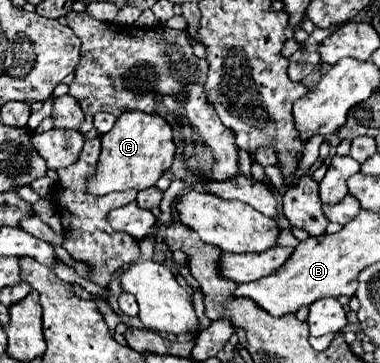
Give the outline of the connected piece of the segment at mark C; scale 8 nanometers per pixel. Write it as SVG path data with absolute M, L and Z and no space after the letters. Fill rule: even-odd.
M124 111L114 127L102 135L102 151L98 159L98 173L88 181L88 191L106 195L112 191L146 189L152 187L160 175L172 165L174 141L172 129L164 117L144 111Z

